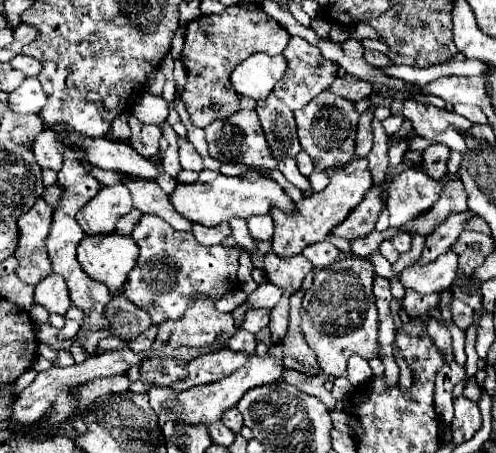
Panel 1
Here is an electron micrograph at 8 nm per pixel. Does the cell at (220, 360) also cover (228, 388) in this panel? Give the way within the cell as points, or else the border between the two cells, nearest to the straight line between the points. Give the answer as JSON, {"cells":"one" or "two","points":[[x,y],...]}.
{"cells":"two","points":[[199,386],[208,385],[209,383],[223,380],[223,377],[231,376],[231,373],[234,373],[238,368],[242,368],[249,360]]}

